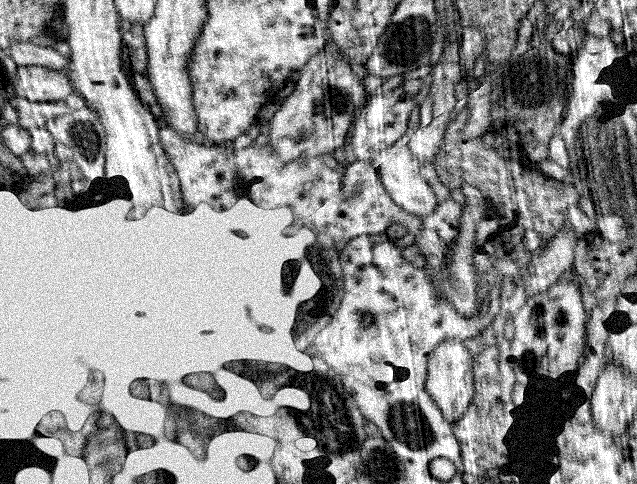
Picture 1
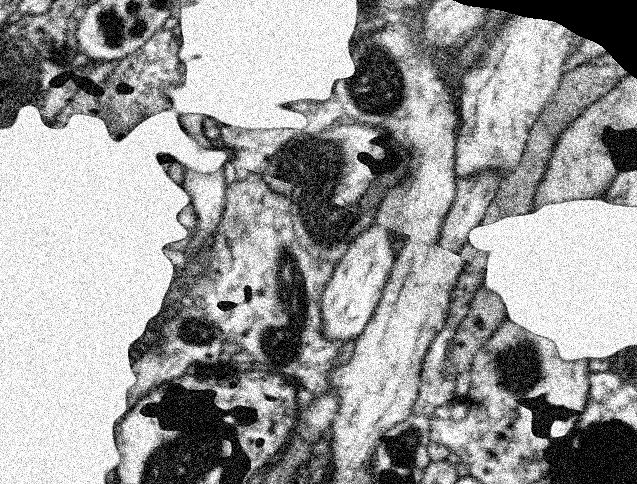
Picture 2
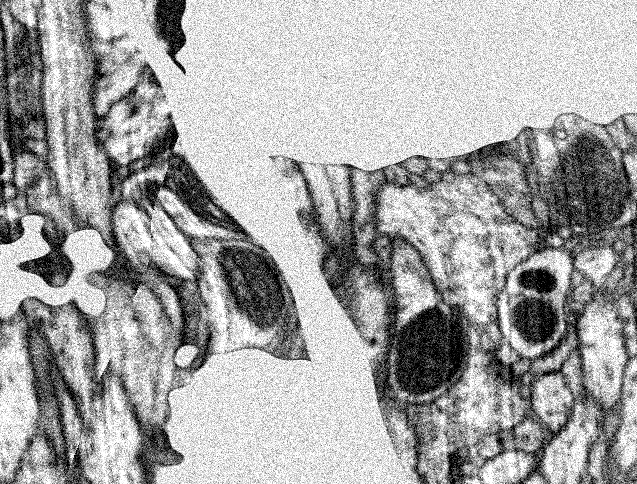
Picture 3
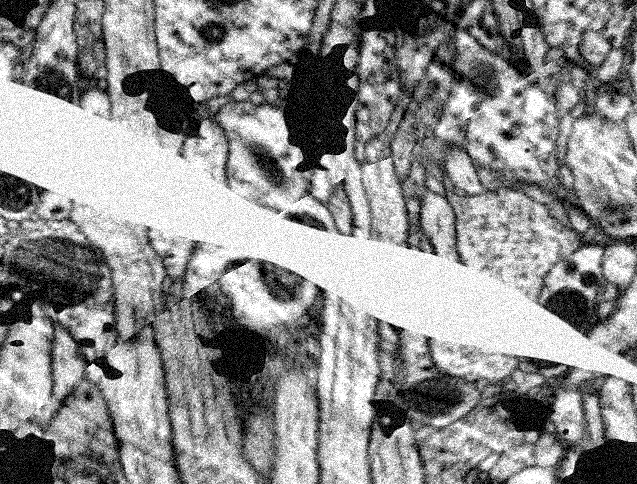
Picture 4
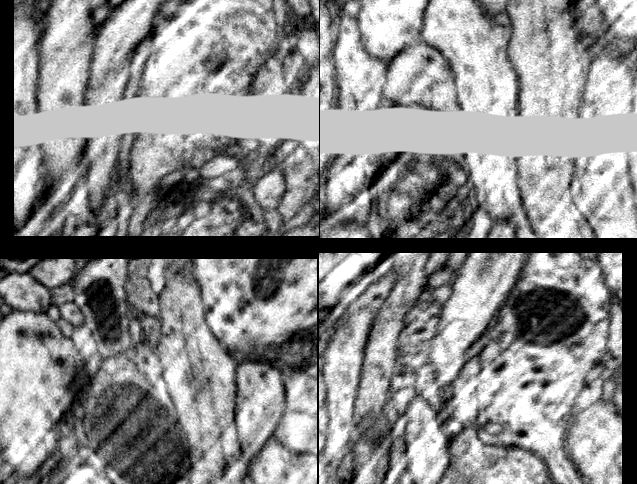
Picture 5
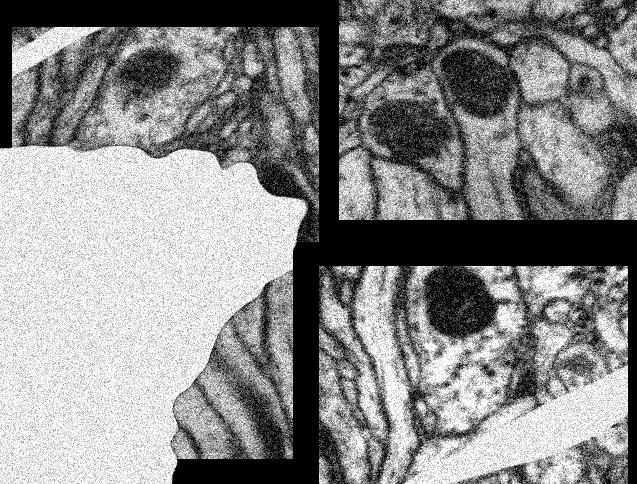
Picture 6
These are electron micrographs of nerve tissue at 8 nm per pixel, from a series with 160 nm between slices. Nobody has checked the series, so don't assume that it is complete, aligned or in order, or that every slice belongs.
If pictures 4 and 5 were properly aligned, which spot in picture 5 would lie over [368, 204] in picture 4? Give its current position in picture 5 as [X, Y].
[362, 456]

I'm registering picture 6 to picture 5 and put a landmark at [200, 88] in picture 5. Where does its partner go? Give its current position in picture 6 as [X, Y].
[147, 116]

